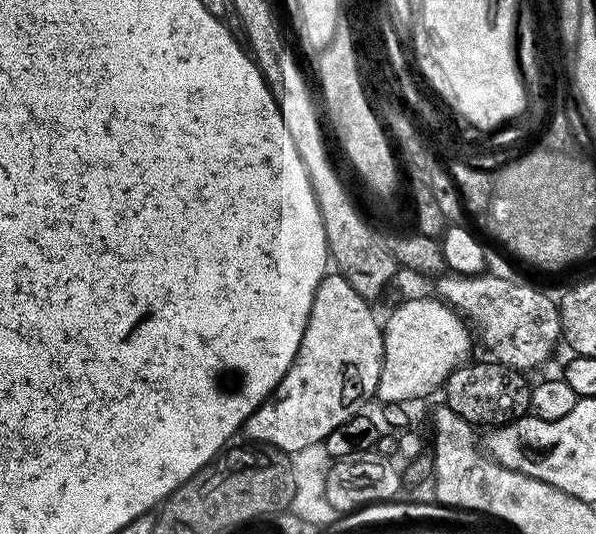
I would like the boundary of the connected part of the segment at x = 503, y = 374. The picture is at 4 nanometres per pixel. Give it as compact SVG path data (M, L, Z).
M489 361L485 363L466 363L458 368L448 377L443 386L443 397L445 404L463 420L472 425L485 425L484 427L495 427L499 424L512 420L514 417L523 417L530 412L532 384L527 383L526 377L520 370L507 368L497 362Z

